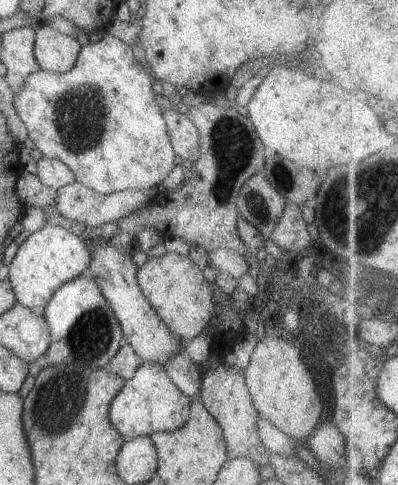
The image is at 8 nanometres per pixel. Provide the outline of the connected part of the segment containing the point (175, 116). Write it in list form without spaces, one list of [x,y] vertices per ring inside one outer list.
[[[185,108],[162,109],[167,135],[174,155],[182,160],[190,161],[192,164],[200,156],[198,148],[198,131],[186,116]]]

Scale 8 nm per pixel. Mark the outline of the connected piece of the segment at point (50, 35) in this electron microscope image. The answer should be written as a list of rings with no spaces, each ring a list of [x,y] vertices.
[[[46,24],[34,32],[33,55],[39,69],[55,73],[71,70],[77,61],[80,46],[75,38],[60,34]]]

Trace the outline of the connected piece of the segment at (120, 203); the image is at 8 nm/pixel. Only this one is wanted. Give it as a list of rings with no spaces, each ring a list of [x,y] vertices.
[[[75,182],[56,190],[57,197],[54,208],[65,219],[73,223],[83,224],[90,234],[94,234],[101,225],[117,222],[120,218],[136,212],[142,204],[149,204],[151,199],[145,191],[145,189],[125,190],[109,195],[101,195]]]

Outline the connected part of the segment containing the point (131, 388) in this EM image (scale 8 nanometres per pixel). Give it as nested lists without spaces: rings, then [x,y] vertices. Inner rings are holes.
[[[145,362],[137,368],[133,378],[125,381],[123,389],[113,398],[107,418],[115,432],[119,432],[125,440],[179,429],[187,422],[189,410],[190,399],[173,385],[164,367],[158,363]]]

